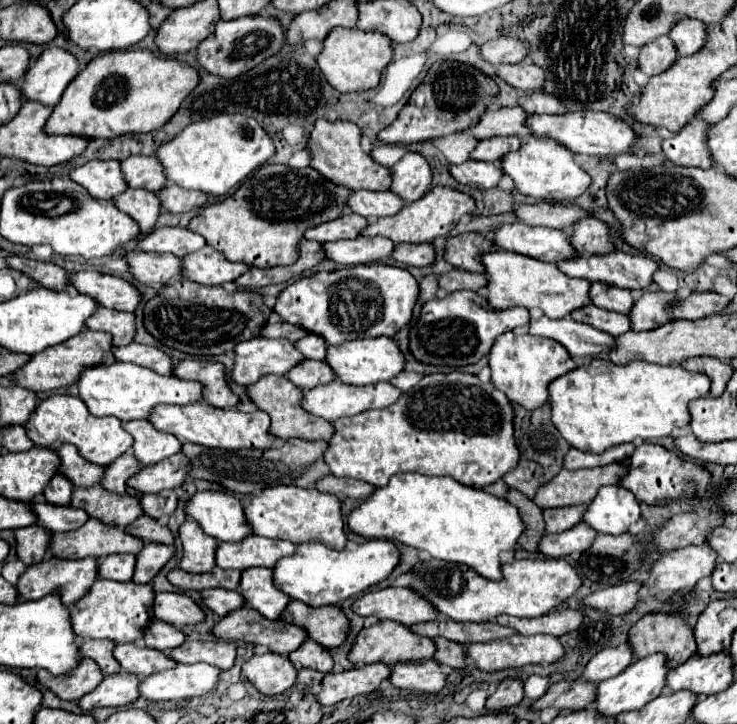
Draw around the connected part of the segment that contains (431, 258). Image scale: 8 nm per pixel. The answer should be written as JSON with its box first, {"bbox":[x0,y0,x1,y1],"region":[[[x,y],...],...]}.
{"bbox":[391,243,435,267],"region":[[[401,243],[393,249],[391,255],[395,261],[411,267],[427,267],[435,263],[435,245],[433,243]]]}

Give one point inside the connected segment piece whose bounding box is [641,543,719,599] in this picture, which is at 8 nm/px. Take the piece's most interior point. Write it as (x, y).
(679, 570)

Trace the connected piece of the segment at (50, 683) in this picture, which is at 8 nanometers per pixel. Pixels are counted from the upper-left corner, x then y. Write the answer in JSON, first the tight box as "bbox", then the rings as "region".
{"bbox":[37,657,103,701],"region":[[[85,657],[81,659],[81,667],[77,667],[77,671],[69,671],[69,675],[51,675],[49,671],[37,671],[37,679],[55,691],[61,699],[79,701],[101,683],[103,675],[97,663]]]}

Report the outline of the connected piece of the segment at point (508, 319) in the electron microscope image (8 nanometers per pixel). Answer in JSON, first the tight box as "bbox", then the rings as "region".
{"bbox":[409,291,531,367],"region":[[[455,291],[445,295],[443,299],[433,299],[423,305],[421,317],[409,333],[409,349],[415,359],[431,365],[447,365],[447,367],[463,367],[469,363],[477,363],[485,355],[489,355],[495,339],[511,331],[515,327],[523,327],[531,321],[529,309],[513,307],[513,309],[493,309],[485,297],[475,291]]]}

